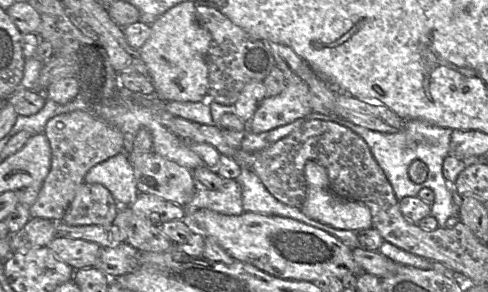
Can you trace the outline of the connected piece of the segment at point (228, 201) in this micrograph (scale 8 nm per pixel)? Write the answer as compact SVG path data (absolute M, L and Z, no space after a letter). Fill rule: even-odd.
M227 180L218 190L198 187L185 208L189 214L206 208L224 215L241 215L244 212L241 185L236 180Z

